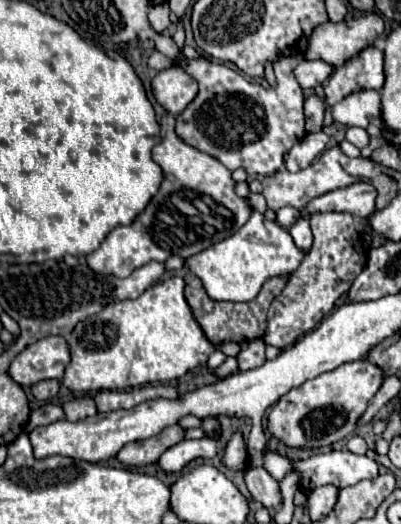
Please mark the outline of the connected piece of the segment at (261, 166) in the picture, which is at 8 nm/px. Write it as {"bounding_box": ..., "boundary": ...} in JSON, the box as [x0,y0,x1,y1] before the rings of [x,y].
{"bounding_box":[177,56,305,174],"boundary":[[[205,56],[199,60],[191,60],[185,68],[197,82],[199,82],[199,94],[197,98],[177,116],[177,134],[191,146],[199,148],[201,152],[207,152],[209,156],[217,158],[225,168],[231,172],[237,168],[247,170],[247,174],[275,174],[283,166],[285,154],[305,138],[305,112],[303,112],[303,90],[299,82],[293,76],[295,64],[299,64],[303,56],[289,56],[279,58],[275,62],[275,88],[263,88],[257,82],[245,80],[237,70],[225,66],[225,64],[213,64]]]}

